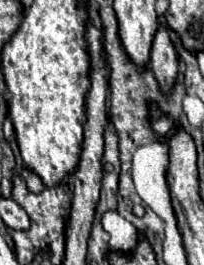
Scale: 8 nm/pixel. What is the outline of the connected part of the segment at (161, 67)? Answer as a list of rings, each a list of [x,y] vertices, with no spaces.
[[[159,27],[159,31],[155,33],[153,39],[153,47],[151,47],[151,67],[155,71],[155,77],[161,85],[163,91],[169,91],[171,85],[175,83],[177,77],[177,53],[173,47],[173,41],[169,37],[169,27]]]

